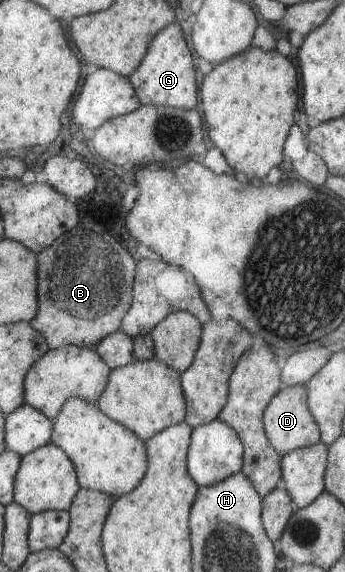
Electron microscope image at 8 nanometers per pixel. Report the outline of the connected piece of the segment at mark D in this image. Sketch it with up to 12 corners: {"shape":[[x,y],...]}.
{"shape":[[281,386],[263,410],[280,457],[320,441],[306,387]]}

